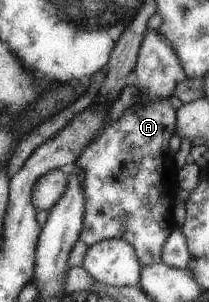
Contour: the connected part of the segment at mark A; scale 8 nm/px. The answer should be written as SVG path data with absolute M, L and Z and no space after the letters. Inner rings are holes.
M169 98L137 102L125 109L117 120L109 122L107 128L103 129L77 157L74 162L75 170L83 171L83 218L78 240L85 246L108 238L118 238L131 244L142 267L160 261L163 243L175 228L172 209L176 202L174 197L178 189L178 172L174 155L168 147L168 140L174 134L175 111ZM127 166L135 166L137 174L123 174Z

